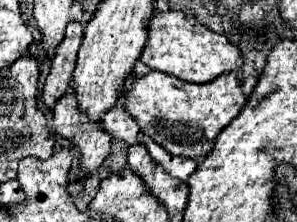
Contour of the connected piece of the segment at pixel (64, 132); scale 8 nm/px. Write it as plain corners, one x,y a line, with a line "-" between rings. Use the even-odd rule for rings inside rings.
67,89
67,93
55,103
53,129
57,135
71,141
79,149
81,177
91,177
101,167
103,159
109,155
109,135
101,131
99,121
85,119
85,115
77,111
77,99
73,89

